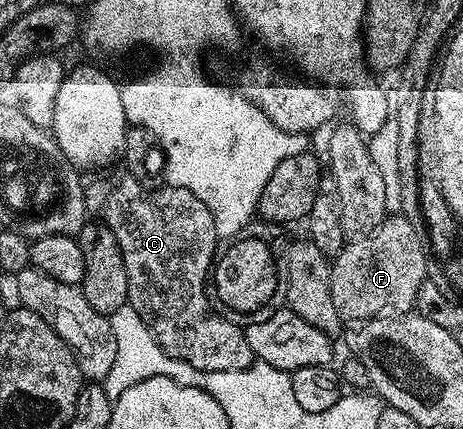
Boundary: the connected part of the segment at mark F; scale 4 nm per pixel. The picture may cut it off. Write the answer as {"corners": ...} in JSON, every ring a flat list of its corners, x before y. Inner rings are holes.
{"corners":[[401,215,387,216,385,221,380,223,380,227,376,227,371,233,366,233,362,237,356,237,347,240,343,245,342,250,338,252,337,257,333,258,331,264,331,293,332,300,336,305,336,311,339,315,350,323,361,323,363,321,371,321,377,317,400,317,404,313,409,313,417,306,418,292,422,285,427,284,428,277,426,277,426,257,428,258,428,245,424,240,423,234,416,227,412,227,412,223,408,223,408,219]]}

